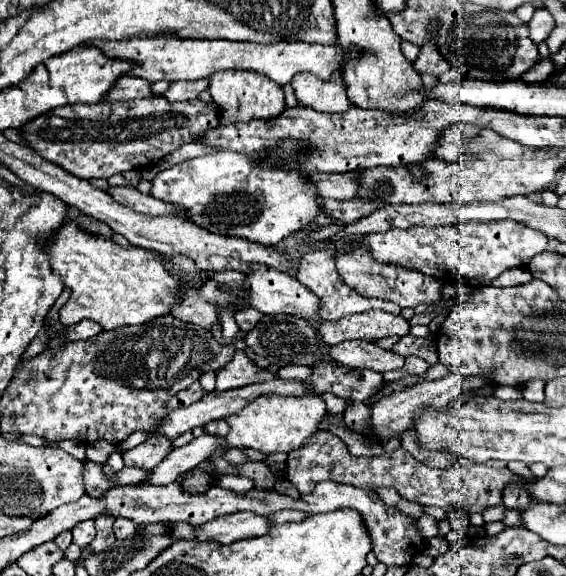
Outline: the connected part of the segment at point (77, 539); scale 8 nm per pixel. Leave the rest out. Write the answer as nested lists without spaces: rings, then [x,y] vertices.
[[[84,520],[84,522],[78,522],[74,528],[72,528],[72,542],[78,544],[80,548],[88,546],[94,538],[96,530],[94,530],[94,520]]]

